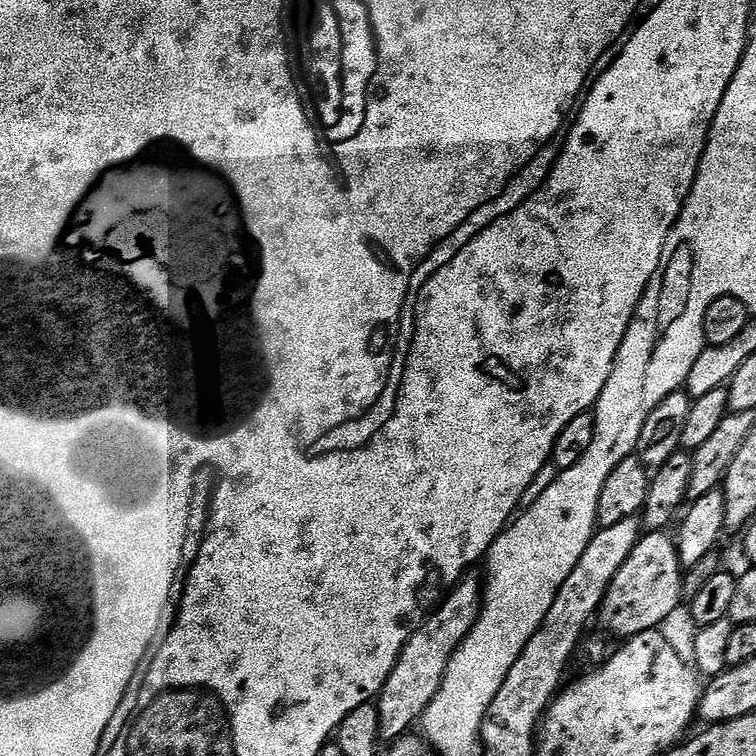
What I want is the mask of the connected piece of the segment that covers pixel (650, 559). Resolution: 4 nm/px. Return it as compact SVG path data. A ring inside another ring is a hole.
M667 531L648 532L630 550L630 558L622 562L622 570L614 574L610 590L604 595L598 620L620 638L631 638L643 632L655 632L682 604L684 572L680 567L676 541Z

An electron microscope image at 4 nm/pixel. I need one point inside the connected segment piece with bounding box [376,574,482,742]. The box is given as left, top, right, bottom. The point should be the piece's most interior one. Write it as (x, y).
(417, 676)

